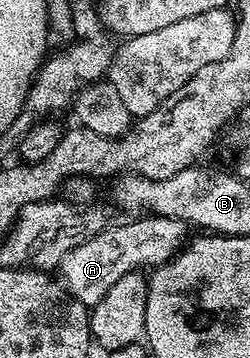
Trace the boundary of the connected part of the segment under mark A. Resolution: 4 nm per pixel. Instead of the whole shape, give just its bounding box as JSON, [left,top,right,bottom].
[58,215,188,307]

